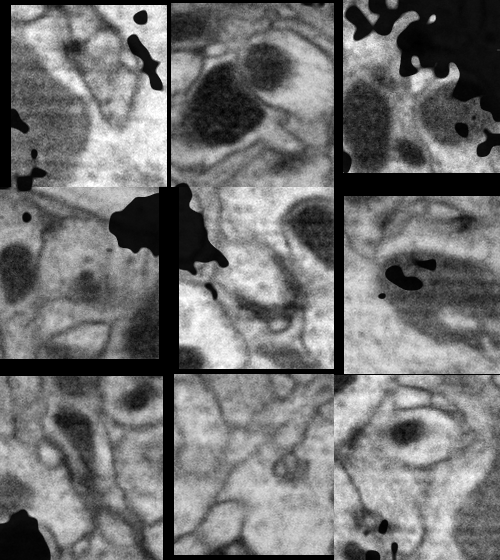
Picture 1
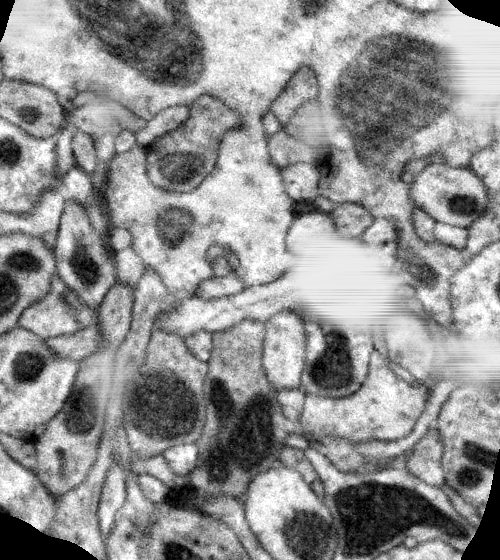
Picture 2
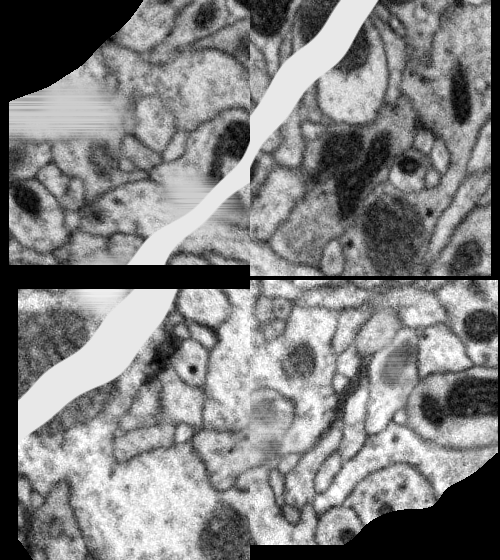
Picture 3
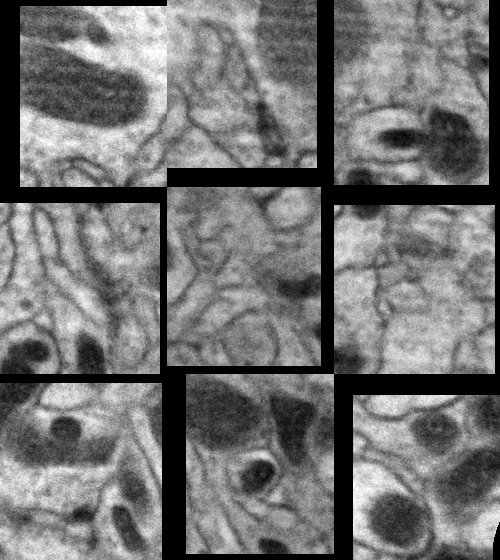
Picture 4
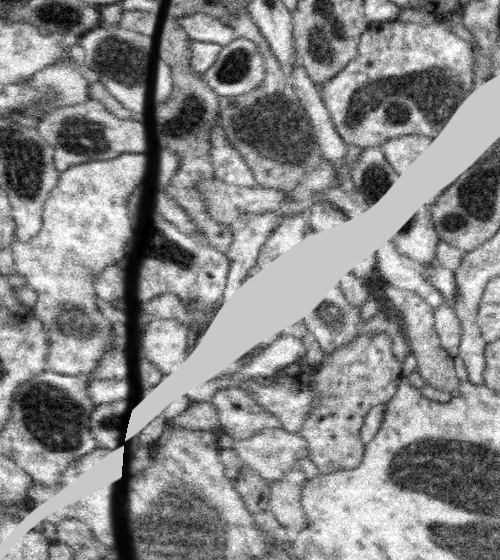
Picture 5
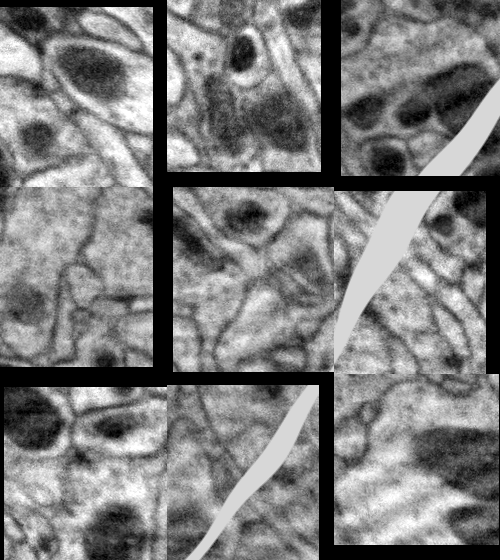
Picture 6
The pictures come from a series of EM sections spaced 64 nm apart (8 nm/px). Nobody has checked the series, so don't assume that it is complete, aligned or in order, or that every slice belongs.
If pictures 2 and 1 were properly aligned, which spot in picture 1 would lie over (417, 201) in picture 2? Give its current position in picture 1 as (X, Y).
(458, 417)

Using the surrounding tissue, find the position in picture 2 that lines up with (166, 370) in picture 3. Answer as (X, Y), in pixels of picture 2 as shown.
(315, 160)

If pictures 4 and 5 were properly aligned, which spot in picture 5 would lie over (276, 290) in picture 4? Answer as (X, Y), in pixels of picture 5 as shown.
(173, 248)

